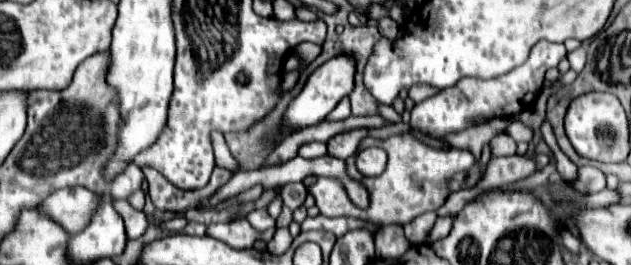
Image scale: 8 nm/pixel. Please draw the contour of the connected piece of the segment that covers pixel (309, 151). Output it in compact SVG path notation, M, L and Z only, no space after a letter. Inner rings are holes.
M308 142L308 144L302 144L298 148L298 156L302 156L302 158L318 158L318 156L324 156L324 154L326 154L324 142Z

